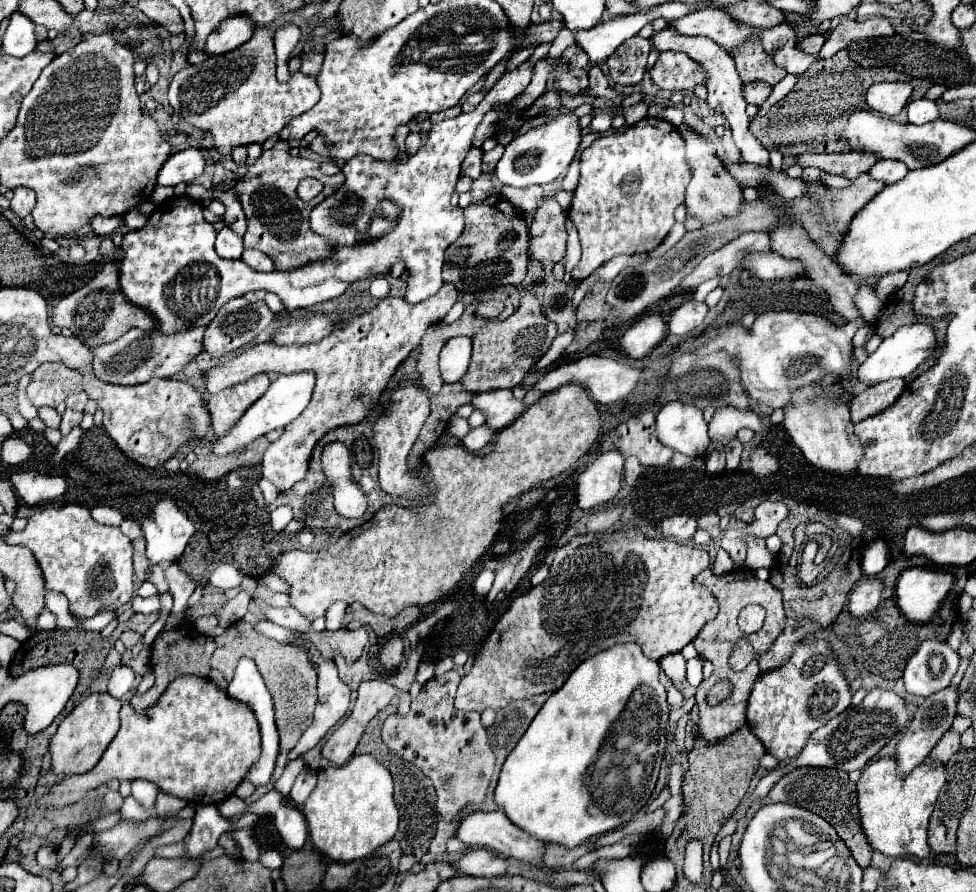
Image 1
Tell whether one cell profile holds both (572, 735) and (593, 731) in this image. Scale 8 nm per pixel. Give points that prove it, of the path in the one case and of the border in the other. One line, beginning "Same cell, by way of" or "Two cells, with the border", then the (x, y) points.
Same cell, by way of (582, 732)

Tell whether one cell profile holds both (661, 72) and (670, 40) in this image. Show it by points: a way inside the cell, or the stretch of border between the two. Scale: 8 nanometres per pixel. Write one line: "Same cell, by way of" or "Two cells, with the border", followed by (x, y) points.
Two cells, with the border (660, 53), (675, 51), (687, 54), (691, 60), (700, 64), (700, 69), (707, 76), (705, 85)

